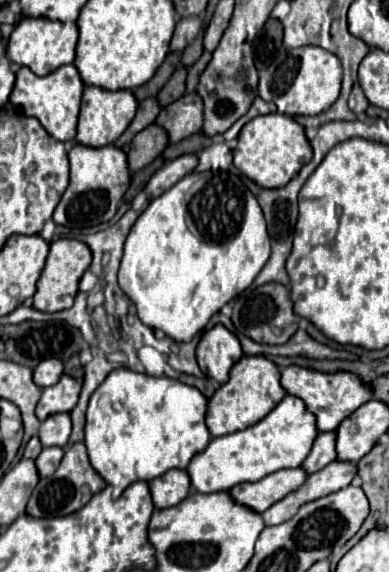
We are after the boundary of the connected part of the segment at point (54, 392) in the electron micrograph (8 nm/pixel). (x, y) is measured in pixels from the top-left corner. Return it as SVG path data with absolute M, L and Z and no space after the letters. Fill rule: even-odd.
M62 375L62 379L54 387L42 389L42 397L36 407L38 419L44 421L48 415L72 411L78 403L80 389L82 389L82 381L78 381L70 375Z

